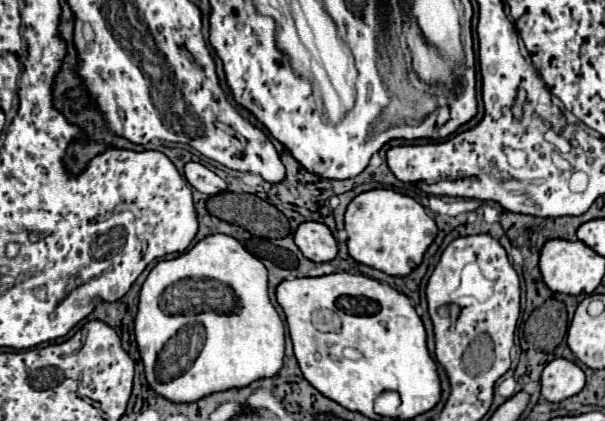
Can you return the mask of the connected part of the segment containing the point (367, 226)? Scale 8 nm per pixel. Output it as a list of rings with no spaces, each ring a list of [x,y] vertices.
[[[371,189],[359,193],[345,211],[345,231],[349,255],[375,267],[387,275],[409,275],[421,261],[427,247],[437,235],[435,221],[427,215],[421,203],[409,195],[397,193],[393,189]]]

